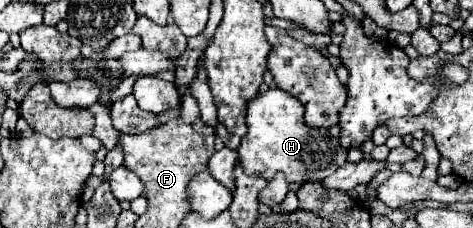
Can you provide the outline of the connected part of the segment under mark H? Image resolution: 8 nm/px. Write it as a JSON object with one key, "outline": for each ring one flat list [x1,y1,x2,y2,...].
{"outline":[[277,87,259,93,247,103,247,135,241,139,237,151,239,151,239,161,243,169,247,169,247,173,261,173,265,179,271,179,277,171,283,171,289,183,321,181,323,177,335,173,335,169,339,169,347,161,347,149,339,143,339,137,333,137,325,127,307,127,303,123,303,105,297,101,297,97]]}

